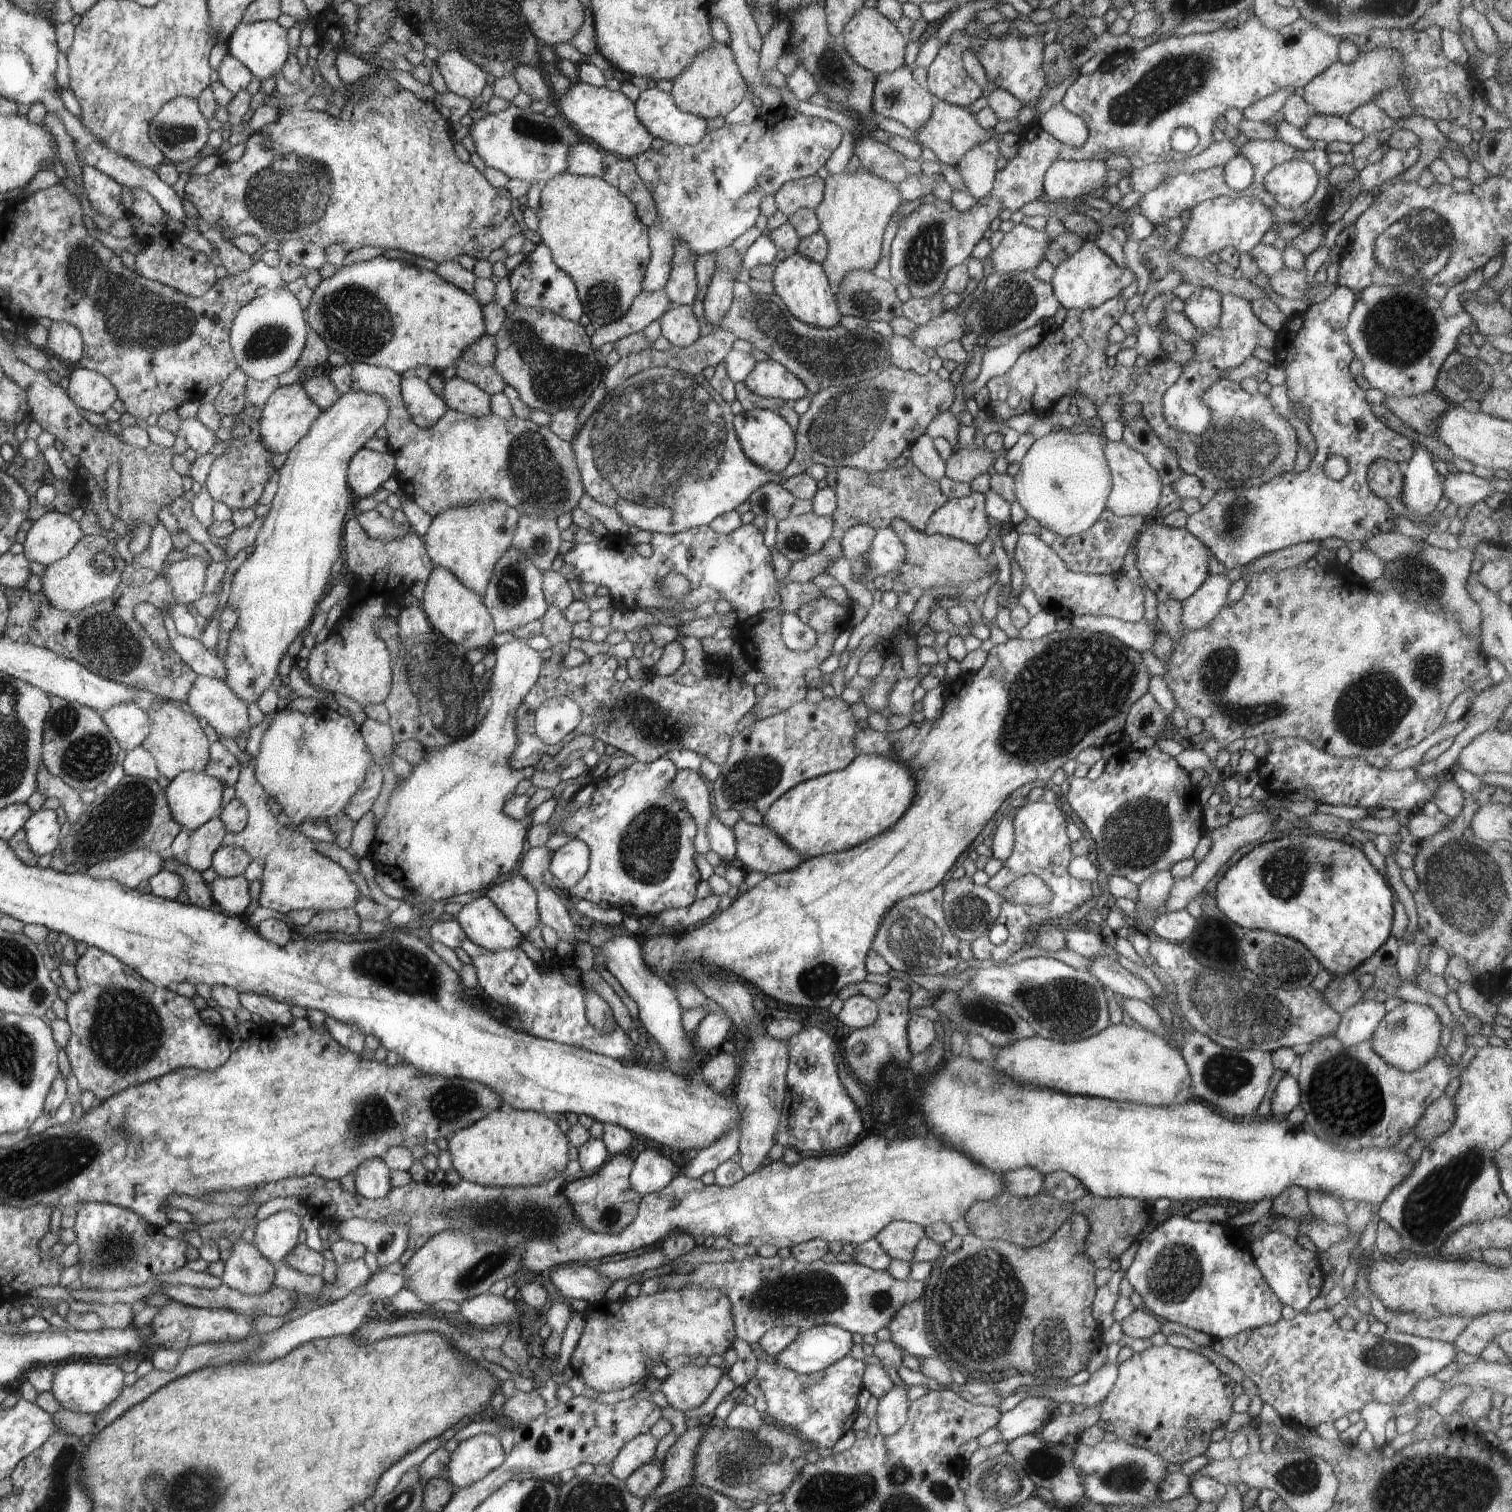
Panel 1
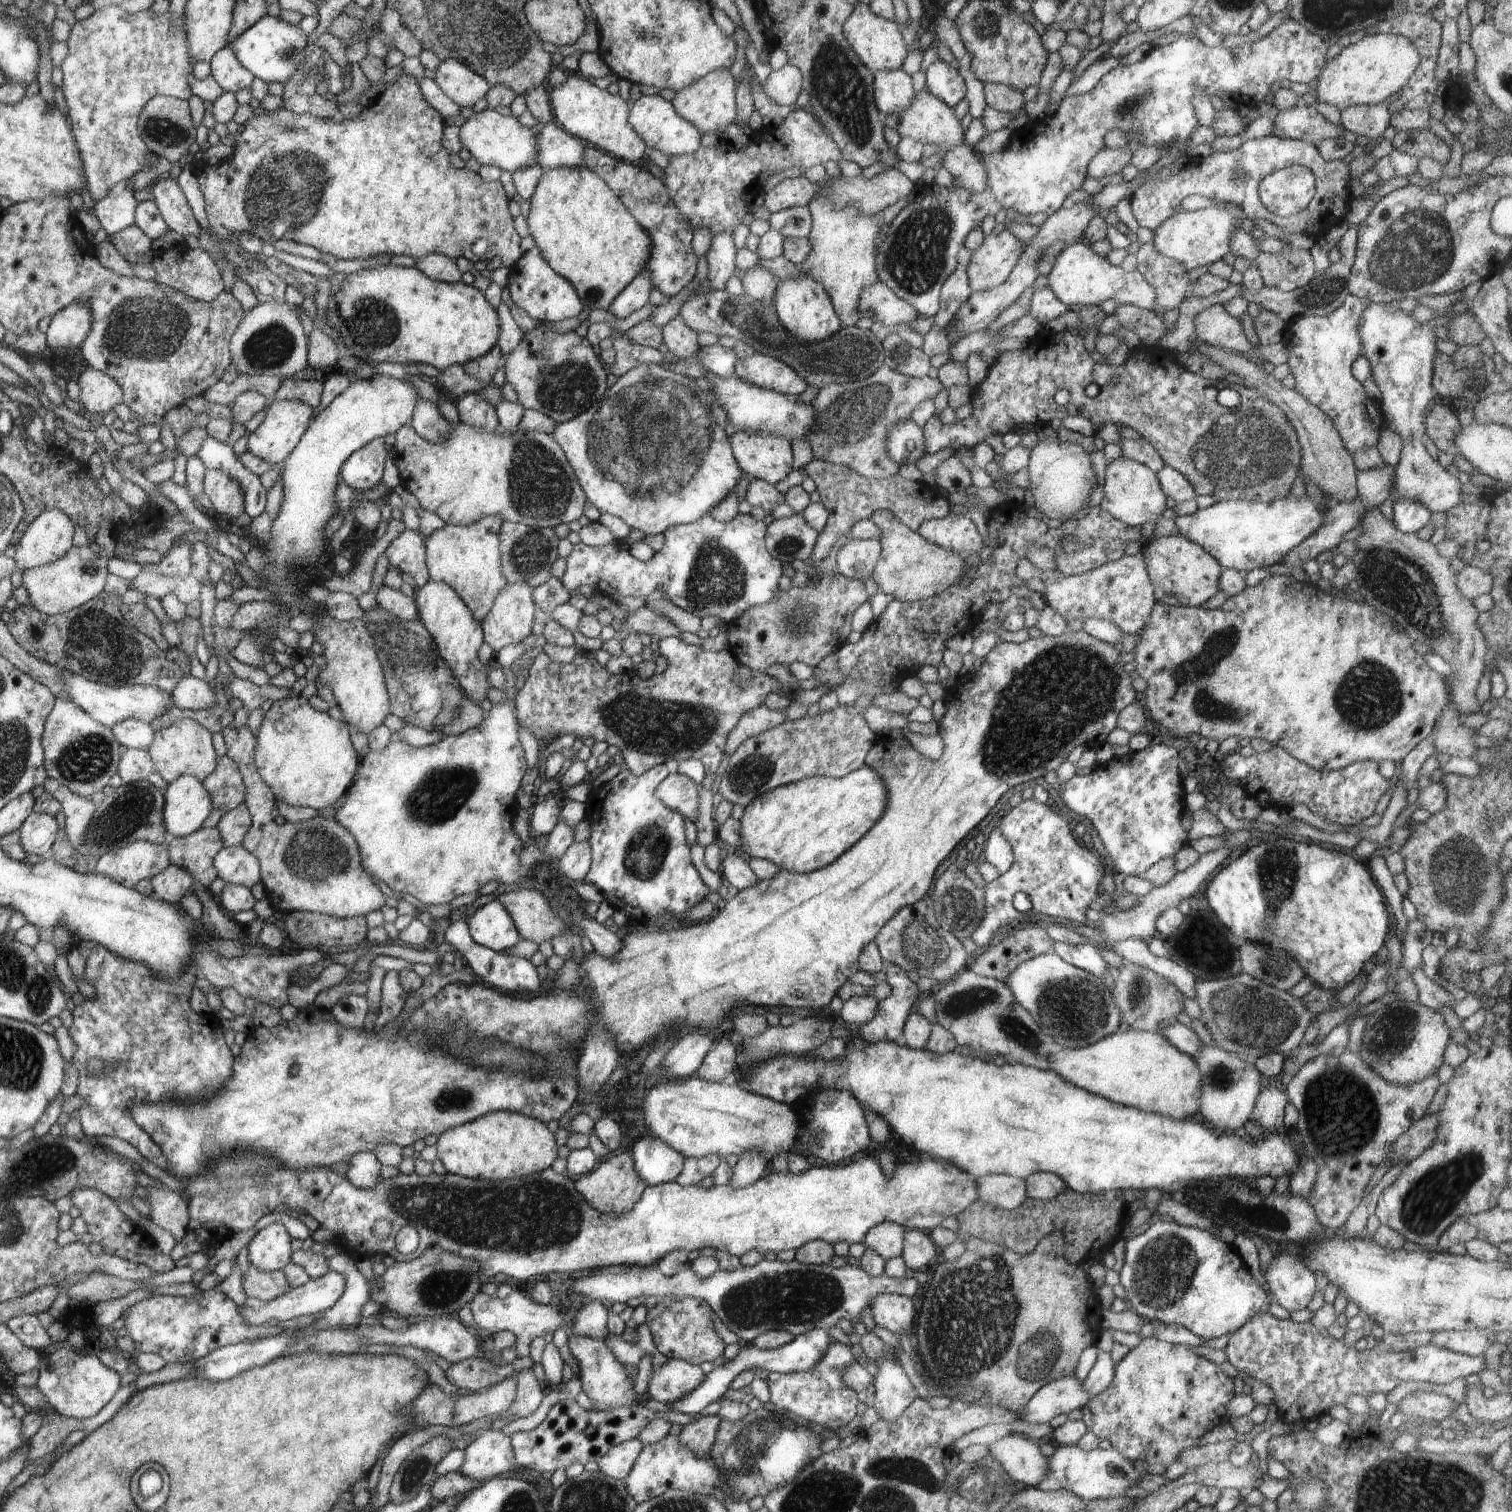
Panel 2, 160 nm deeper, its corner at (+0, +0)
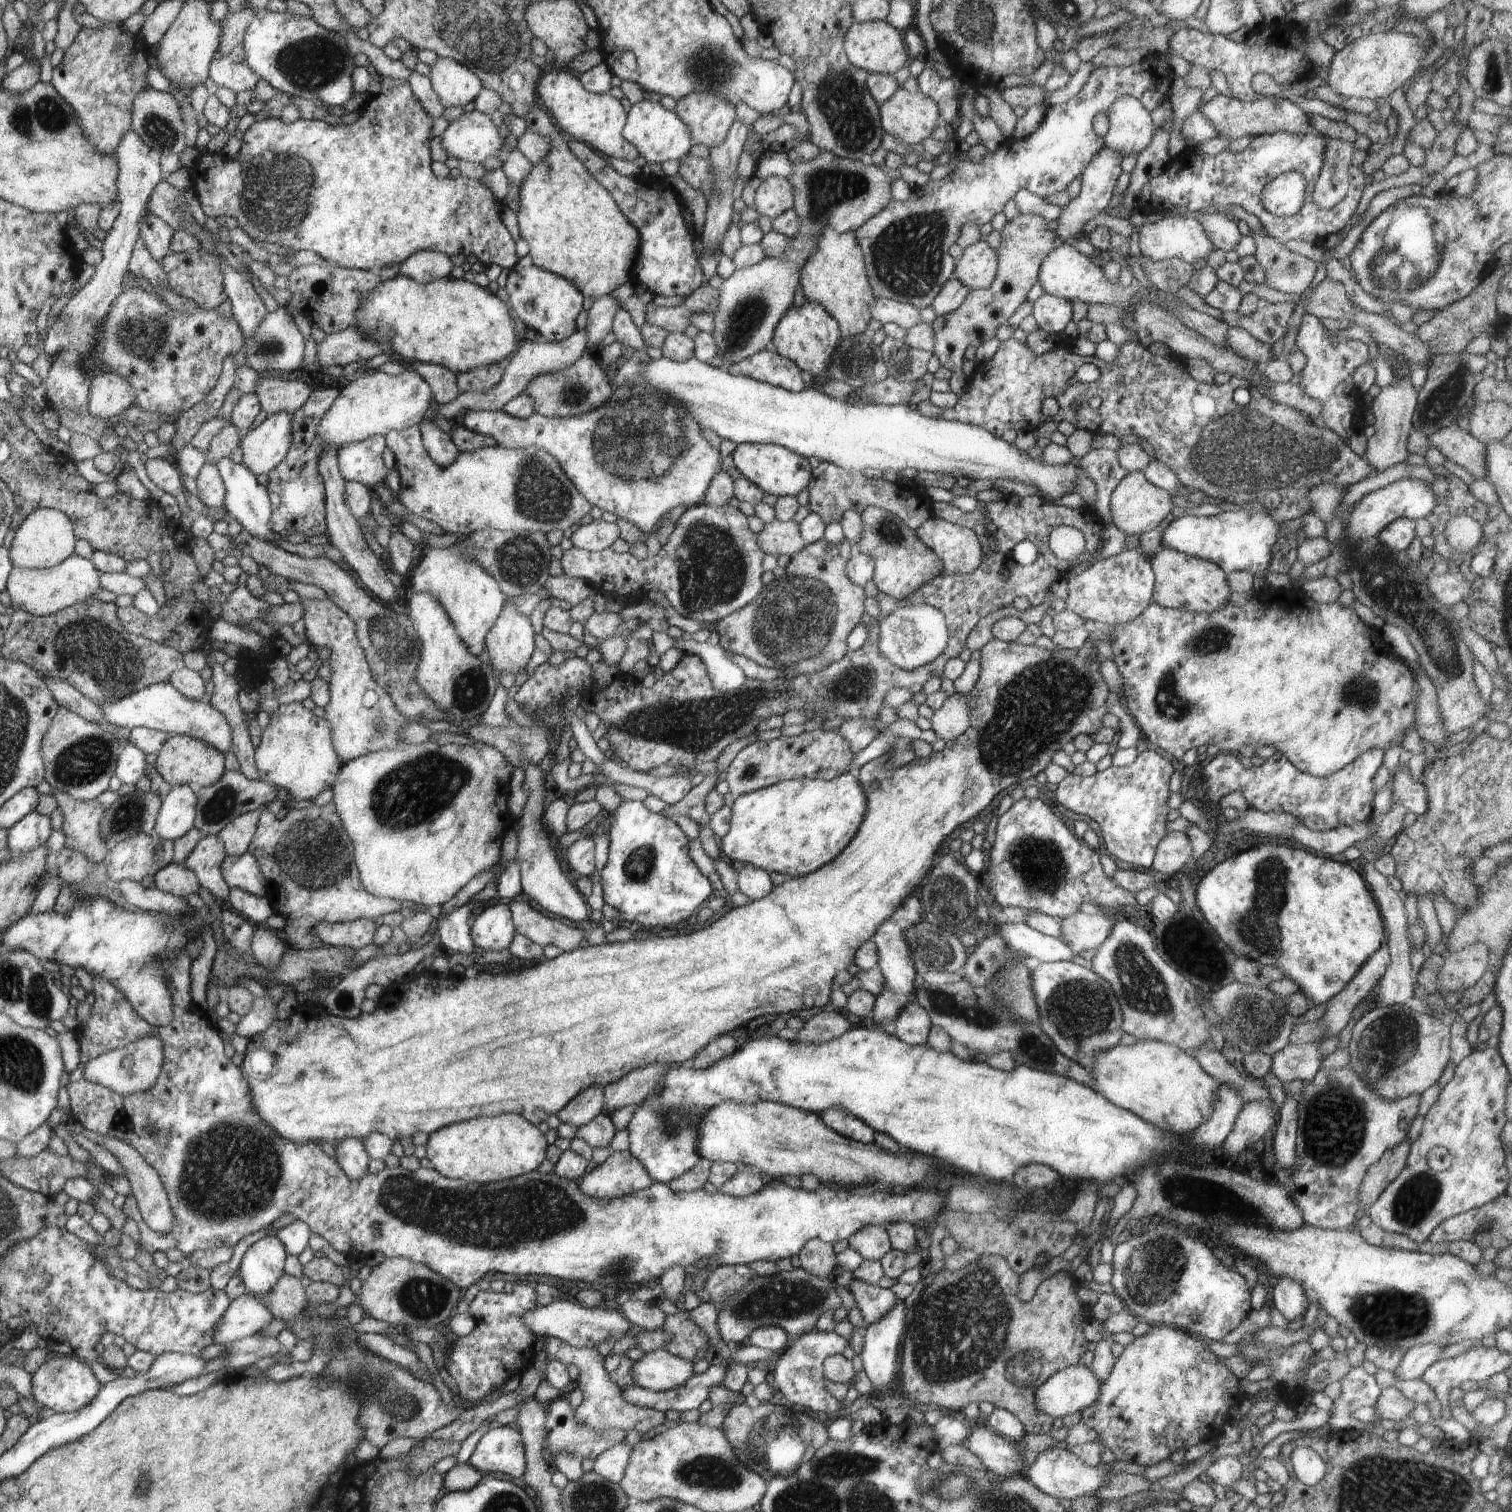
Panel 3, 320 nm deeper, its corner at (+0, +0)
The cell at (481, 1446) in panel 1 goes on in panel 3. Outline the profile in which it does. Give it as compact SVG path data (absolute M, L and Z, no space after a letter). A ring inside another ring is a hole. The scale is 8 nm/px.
M494 1425L478 1442L467 1463L483 1473L502 1472L520 1478L525 1470L525 1445L520 1433L510 1425Z

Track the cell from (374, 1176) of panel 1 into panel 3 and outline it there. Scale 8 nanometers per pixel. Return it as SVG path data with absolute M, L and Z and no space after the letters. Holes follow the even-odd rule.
M348 1137L344 1141L336 1143L334 1148L336 1159L347 1175L357 1179L368 1173L367 1166L370 1158L361 1140Z

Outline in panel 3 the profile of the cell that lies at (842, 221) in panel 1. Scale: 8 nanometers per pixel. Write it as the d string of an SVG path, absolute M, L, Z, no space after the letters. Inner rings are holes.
M826 227L819 240L817 253L801 270L800 285L810 303L820 303L839 324L841 337L847 339L868 332L872 318L870 307L875 302L865 269L865 260L854 231L838 234Z

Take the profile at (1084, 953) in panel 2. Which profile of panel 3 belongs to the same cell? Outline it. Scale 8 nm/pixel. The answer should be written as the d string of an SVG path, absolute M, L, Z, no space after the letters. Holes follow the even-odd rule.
M1002 923L997 934L1005 939L1010 949L1041 962L1070 961L1076 954L1060 939L1042 934L1026 923Z

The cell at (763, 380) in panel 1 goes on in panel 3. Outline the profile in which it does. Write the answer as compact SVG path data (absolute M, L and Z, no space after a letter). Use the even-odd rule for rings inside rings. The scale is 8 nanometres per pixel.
M764 349L762 352L756 353L750 358L741 360L736 366L730 366L728 372L731 375L742 375L794 392L800 392L804 390L808 384L807 377L792 359L784 358L782 355L769 352L766 349Z

